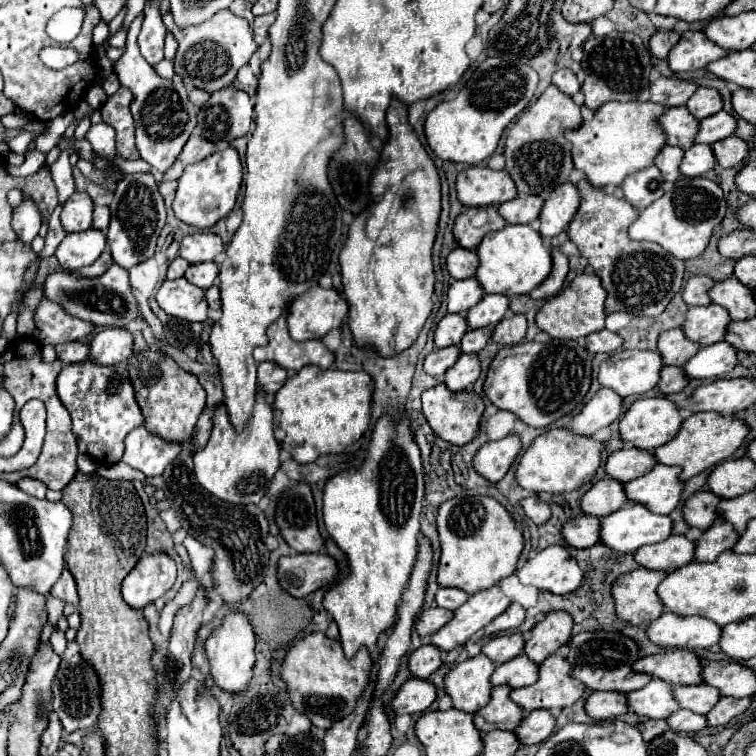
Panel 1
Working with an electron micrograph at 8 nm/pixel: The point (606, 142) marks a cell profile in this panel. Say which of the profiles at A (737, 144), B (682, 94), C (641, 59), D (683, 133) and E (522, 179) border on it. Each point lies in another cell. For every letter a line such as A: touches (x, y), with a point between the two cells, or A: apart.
A: apart
B: touches (658, 103)
C: touches (614, 101)
D: touches (662, 127)
E: touches (570, 142)

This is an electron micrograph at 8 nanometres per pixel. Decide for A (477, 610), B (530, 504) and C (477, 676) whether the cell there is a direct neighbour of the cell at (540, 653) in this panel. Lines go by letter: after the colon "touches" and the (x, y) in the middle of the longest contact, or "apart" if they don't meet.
A: apart
B: apart
C: apart

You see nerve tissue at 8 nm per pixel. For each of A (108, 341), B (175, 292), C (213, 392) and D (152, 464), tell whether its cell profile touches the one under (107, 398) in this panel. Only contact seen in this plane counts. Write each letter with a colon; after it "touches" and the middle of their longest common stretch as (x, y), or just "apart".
A: touches (103, 365)
B: apart
C: apart
D: touches (125, 439)

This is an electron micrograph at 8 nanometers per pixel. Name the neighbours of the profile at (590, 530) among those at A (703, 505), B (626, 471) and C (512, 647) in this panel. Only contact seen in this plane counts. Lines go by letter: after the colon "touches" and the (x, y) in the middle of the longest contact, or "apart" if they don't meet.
A: apart
B: apart
C: apart

